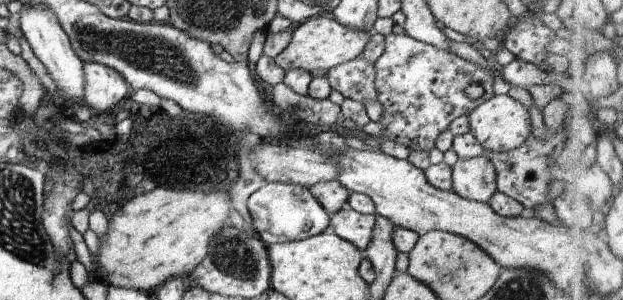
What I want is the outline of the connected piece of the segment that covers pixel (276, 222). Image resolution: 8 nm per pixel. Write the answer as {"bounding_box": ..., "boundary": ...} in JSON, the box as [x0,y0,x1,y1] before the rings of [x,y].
{"bounding_box":[247,183,330,244],"boundary":[[[272,183],[254,191],[247,200],[253,231],[265,244],[300,241],[321,234],[330,226],[330,214],[307,187],[293,183]]]}

